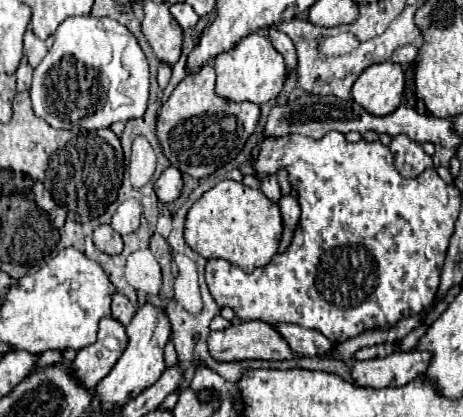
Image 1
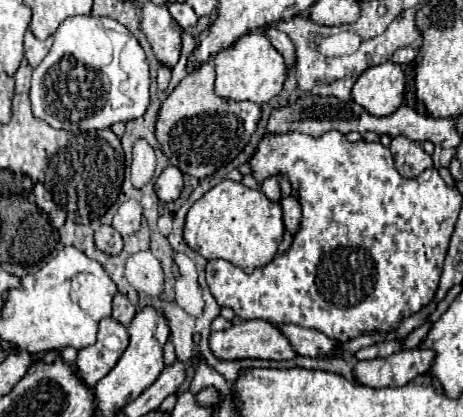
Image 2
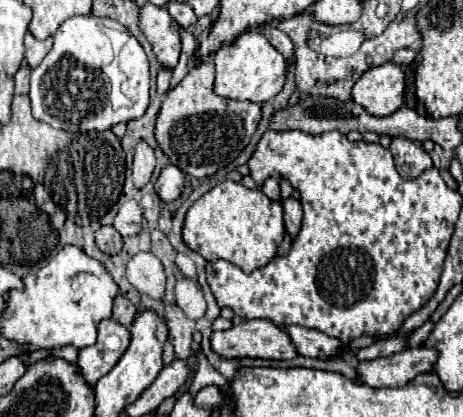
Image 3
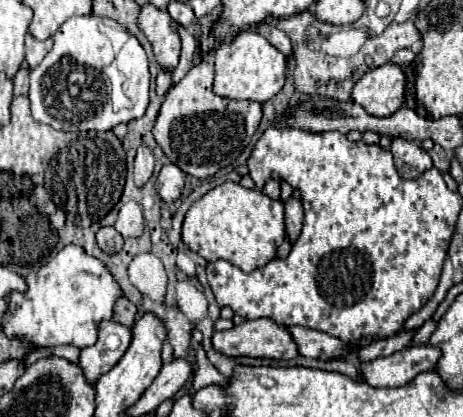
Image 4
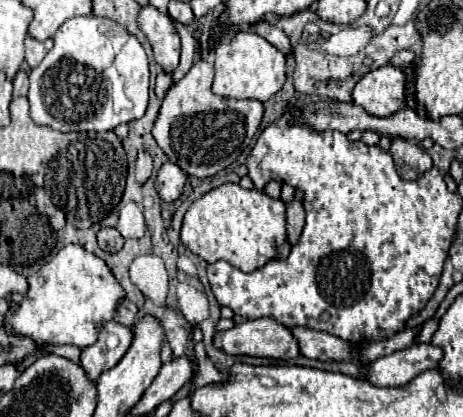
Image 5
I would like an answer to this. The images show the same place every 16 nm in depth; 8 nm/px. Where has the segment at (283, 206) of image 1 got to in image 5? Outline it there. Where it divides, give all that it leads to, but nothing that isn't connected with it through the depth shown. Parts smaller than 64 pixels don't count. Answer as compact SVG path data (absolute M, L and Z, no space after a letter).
M290 202L286 206L286 214L288 214L288 218L286 218L288 220L288 226L286 226L288 228L288 242L294 246L300 238L300 232L305 224L304 206L298 202Z

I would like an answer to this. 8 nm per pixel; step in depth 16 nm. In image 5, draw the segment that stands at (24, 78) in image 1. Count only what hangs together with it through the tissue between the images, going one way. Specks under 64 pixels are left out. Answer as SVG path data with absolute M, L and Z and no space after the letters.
M20 70L16 74L16 78L12 80L12 84L14 84L14 92L12 92L14 98L16 96L26 96L26 92L28 92L28 74L24 70Z

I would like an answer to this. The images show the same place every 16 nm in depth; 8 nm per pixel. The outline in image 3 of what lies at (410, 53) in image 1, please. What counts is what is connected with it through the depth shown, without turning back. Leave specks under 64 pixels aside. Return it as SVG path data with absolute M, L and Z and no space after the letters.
M402 48L402 50L398 50L398 52L394 54L392 62L398 64L398 66L404 66L404 64L410 64L410 62L414 60L414 56L416 56L416 52L414 52L412 48Z

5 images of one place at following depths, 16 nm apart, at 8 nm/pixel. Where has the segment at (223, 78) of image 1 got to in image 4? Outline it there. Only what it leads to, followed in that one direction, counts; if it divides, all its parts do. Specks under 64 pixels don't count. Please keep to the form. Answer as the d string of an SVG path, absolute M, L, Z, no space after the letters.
M252 30L238 32L234 38L224 40L216 48L216 76L214 76L214 94L234 100L256 100L266 102L278 94L284 86L286 58L278 52L264 36Z

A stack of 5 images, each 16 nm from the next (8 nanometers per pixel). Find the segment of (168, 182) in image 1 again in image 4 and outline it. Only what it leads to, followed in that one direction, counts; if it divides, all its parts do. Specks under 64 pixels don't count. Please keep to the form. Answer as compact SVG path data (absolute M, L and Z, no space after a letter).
M164 164L156 178L156 192L164 202L174 202L180 198L186 182L186 174L176 164Z

